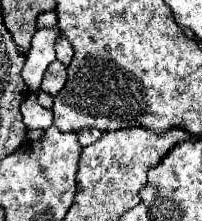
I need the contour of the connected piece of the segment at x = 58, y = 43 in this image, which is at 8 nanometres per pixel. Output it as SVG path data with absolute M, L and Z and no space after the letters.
M59 36L55 40L55 52L57 52L57 60L63 62L65 66L69 66L69 62L73 58L73 48L71 48L71 44L63 36Z

